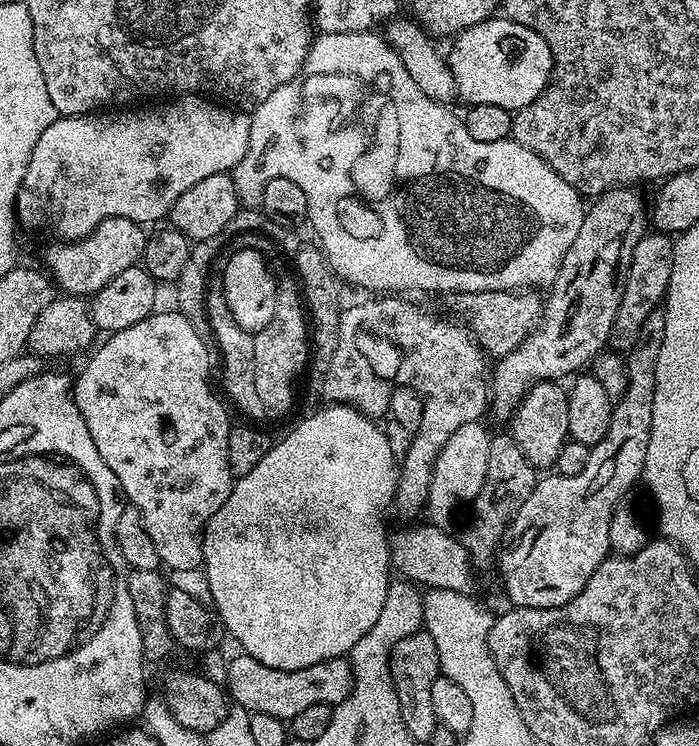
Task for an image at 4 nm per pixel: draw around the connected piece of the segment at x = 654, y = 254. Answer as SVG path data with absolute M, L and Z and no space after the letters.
M652 230L640 239L638 246L634 246L628 274L624 278L624 293L612 327L610 344L613 349L624 352L631 348L642 330L642 322L646 322L646 318L650 318L650 314L657 311L667 297L670 274L678 268L678 248L676 252L672 240L669 233Z

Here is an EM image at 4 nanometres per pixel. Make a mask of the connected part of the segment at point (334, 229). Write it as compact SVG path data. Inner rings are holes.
M390 82L390 94L386 98L386 102L382 102L375 109L376 117L372 120L372 140L365 139L361 144L344 144L344 135L350 136L350 140L362 140L362 124L350 124L347 130L344 128L336 128L336 136L328 136L328 158L340 158L340 162L326 162L322 164L322 168L318 172L314 172L310 178L306 178L302 182L302 191L306 193L306 202L308 203L308 219L307 223L312 224L312 228L316 231L315 239L321 248L324 249L324 255L328 257L328 264L332 267L333 272L345 285L357 284L360 288L369 288L372 294L412 294L408 292L444 292L443 294L451 294L454 292L497 292L498 290L506 290L507 292L515 292L517 290L540 290L540 287L551 285L555 276L562 266L566 252L569 250L574 238L578 235L578 230L582 217L582 197L579 192L574 190L574 186L570 186L570 182L566 182L566 178L559 176L549 164L542 158L538 158L538 154L534 154L534 150L526 150L526 146L522 146L516 140L511 138L502 142L478 142L475 138L470 138L470 130L466 130L463 119L459 115L455 116L449 105L434 102L434 98L426 98L426 94L422 94L418 88L408 88L408 82Z

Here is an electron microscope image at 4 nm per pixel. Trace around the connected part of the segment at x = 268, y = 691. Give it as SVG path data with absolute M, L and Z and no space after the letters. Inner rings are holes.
M243 654L228 664L226 692L233 705L244 708L249 714L274 714L274 718L291 722L294 714L319 704L341 704L352 689L352 665L343 656L318 662L318 666L306 666L306 670L274 670L274 666L262 666L258 658Z

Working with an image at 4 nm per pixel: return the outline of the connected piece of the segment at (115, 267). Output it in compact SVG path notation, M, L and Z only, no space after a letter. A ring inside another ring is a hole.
M106 218L81 240L52 242L44 252L43 267L61 293L91 298L106 282L114 282L122 270L130 270L141 263L145 239L145 229L130 218Z

